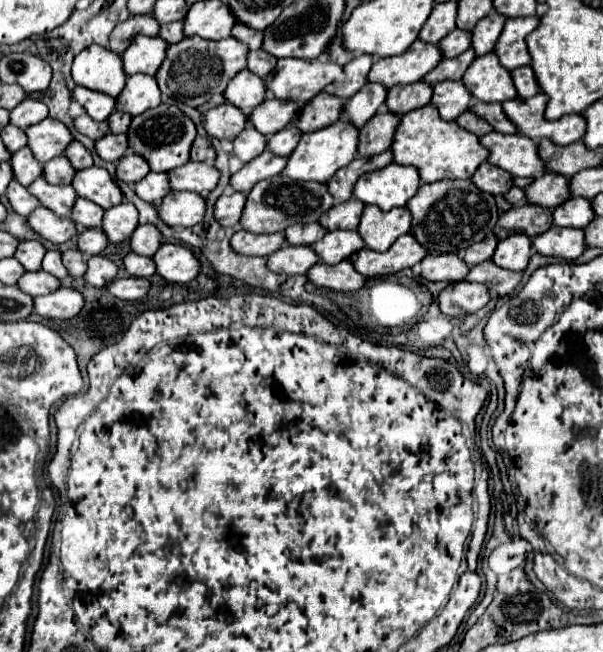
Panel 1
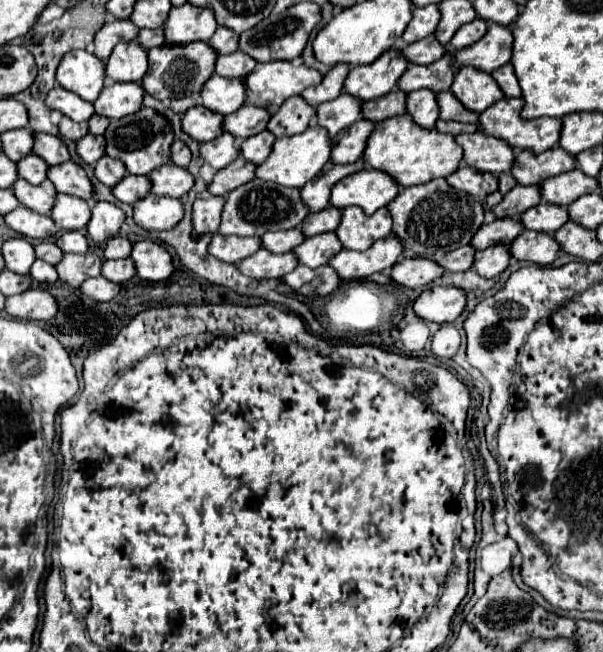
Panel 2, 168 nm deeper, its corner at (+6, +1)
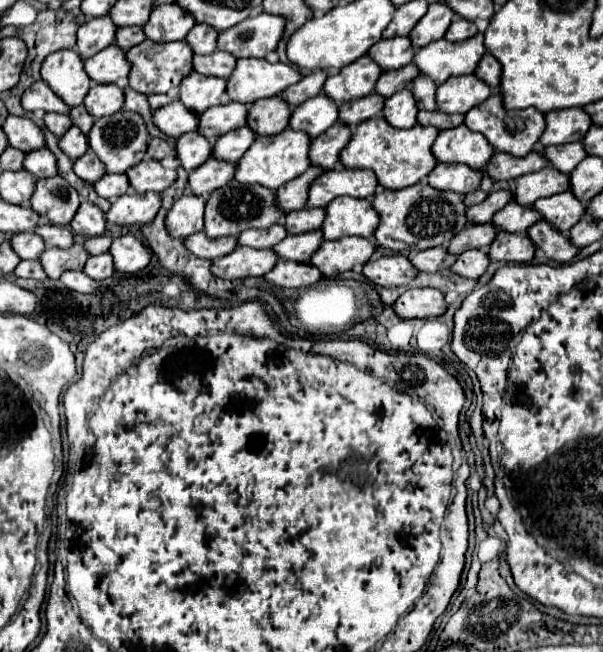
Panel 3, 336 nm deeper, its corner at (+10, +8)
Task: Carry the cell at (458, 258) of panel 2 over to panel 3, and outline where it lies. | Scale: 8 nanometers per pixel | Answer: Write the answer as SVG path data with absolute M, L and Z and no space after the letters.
M433 247L429 251L419 251L413 255L413 259L409 257L411 265L417 269L417 271L425 271L425 273L435 273L435 271L443 271L443 269L449 269L453 265L457 257L455 255L449 255L445 251L445 247Z

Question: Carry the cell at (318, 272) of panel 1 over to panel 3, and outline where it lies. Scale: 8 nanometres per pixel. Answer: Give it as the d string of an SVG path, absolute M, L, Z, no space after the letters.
M279 261L269 273L263 275L265 281L281 287L309 287L321 279L321 273L317 267L309 263L293 263L293 261Z

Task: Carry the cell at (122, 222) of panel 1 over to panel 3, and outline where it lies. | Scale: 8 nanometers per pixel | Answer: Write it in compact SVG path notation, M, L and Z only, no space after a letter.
M83 201L71 221L71 229L83 237L101 235L105 233L105 215L97 205Z

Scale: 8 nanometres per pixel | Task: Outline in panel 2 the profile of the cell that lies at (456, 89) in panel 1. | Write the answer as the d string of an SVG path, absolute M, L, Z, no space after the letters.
M429 88L415 90L407 94L407 112L413 116L413 120L419 126L433 128L437 118L439 118L439 104L437 104L437 94Z

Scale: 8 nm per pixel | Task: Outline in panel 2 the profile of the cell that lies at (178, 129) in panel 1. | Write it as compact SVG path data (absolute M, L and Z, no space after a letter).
M141 108L127 118L119 118L109 124L105 132L107 154L123 160L129 174L149 174L155 168L171 162L171 144L175 140L173 130L169 128L169 120L153 108Z

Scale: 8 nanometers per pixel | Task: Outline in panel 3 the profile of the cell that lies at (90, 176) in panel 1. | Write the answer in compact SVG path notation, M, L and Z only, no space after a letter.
M39 149L39 151L25 153L23 169L29 171L37 179L57 175L57 163L55 163L55 157L49 149Z

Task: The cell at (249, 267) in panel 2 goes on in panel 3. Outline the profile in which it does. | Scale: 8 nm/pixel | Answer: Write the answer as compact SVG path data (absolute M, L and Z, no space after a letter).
M235 247L229 255L223 255L211 263L211 273L221 279L245 279L261 277L277 263L277 255L271 249L259 251L249 247Z

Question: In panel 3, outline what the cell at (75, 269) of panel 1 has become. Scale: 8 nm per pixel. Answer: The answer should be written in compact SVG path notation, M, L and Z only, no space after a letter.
M31 231L29 233L15 233L9 239L9 243L19 259L37 259L37 255L41 255L41 251L45 249L45 243L41 243L41 237L37 237Z

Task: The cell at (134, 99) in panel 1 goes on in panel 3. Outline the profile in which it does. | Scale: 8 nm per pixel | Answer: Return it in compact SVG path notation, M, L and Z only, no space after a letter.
M93 85L85 97L85 107L91 117L113 115L123 109L123 91L117 85Z

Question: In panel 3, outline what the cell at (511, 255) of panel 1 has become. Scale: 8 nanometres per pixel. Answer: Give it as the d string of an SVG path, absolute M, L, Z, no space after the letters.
M473 249L473 251L465 251L457 257L457 261L451 265L451 271L455 275L467 277L467 279L479 279L485 269L489 265L489 257L485 251L481 249Z

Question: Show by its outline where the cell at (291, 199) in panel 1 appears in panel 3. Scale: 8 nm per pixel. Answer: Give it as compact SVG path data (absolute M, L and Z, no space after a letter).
M229 181L225 187L213 191L205 205L205 235L209 239L215 237L237 237L241 231L251 227L269 227L275 225L285 213L273 207L273 191L265 191L265 187L245 187L243 183Z

